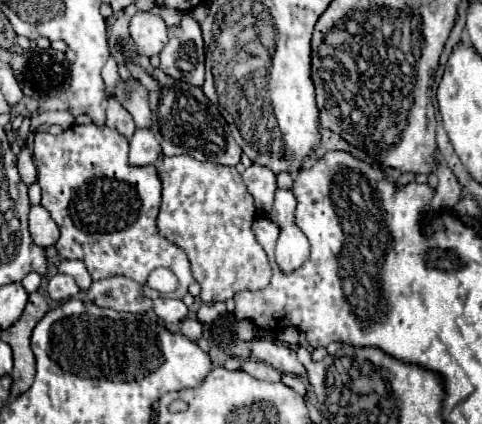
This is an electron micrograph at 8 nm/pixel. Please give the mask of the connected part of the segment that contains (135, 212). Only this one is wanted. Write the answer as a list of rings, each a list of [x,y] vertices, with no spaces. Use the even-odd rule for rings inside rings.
[[[90,123],[90,125],[74,125],[74,127],[66,129],[64,133],[56,135],[56,137],[50,135],[50,133],[38,131],[36,137],[34,137],[34,163],[36,163],[36,169],[38,169],[38,183],[40,183],[40,189],[42,189],[42,207],[50,213],[50,217],[52,217],[52,219],[56,221],[56,225],[60,227],[60,239],[58,239],[58,243],[56,243],[56,249],[58,249],[58,255],[60,255],[60,257],[84,261],[86,267],[88,267],[88,273],[92,275],[94,281],[96,281],[96,279],[110,277],[110,275],[126,275],[126,277],[130,277],[130,279],[142,283],[144,293],[146,293],[146,297],[150,297],[150,299],[156,299],[160,293],[146,287],[146,277],[150,275],[152,269],[156,269],[156,267],[166,267],[166,269],[170,269],[170,271],[178,277],[178,281],[180,281],[178,289],[176,289],[174,293],[168,293],[166,297],[170,297],[170,299],[182,299],[182,297],[188,293],[188,285],[194,281],[194,277],[192,277],[192,273],[190,273],[190,263],[188,263],[184,251],[182,251],[180,247],[172,245],[172,243],[166,243],[166,239],[162,239],[162,237],[158,235],[158,229],[156,229],[156,215],[158,215],[158,209],[160,209],[160,183],[158,183],[156,169],[154,169],[154,167],[132,167],[132,165],[128,163],[128,141],[126,141],[122,135],[118,135],[114,129],[108,129],[108,127],[96,127],[94,123]]]

